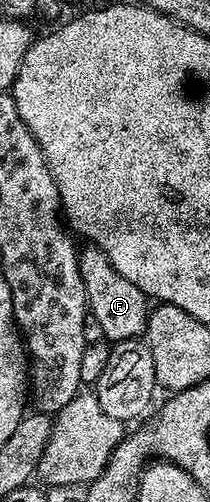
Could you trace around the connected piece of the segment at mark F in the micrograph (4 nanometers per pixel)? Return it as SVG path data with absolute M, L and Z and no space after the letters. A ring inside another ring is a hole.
M85 244L83 248L78 253L78 271L82 275L84 293L88 296L88 311L94 315L94 319L98 319L98 327L102 327L104 340L115 343L143 338L150 312L149 298L138 291L138 287L134 287L130 279L122 279L122 275L114 271L110 259L106 259L98 246Z

